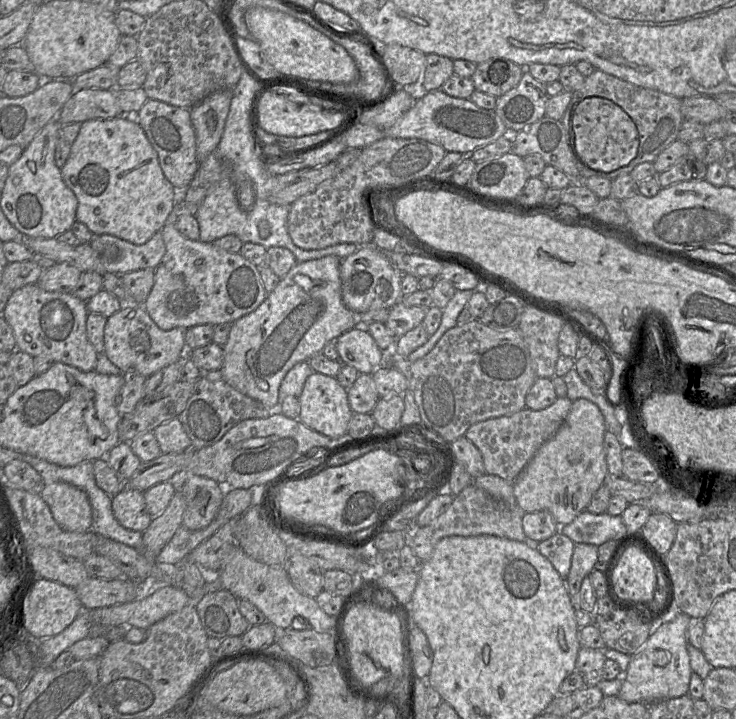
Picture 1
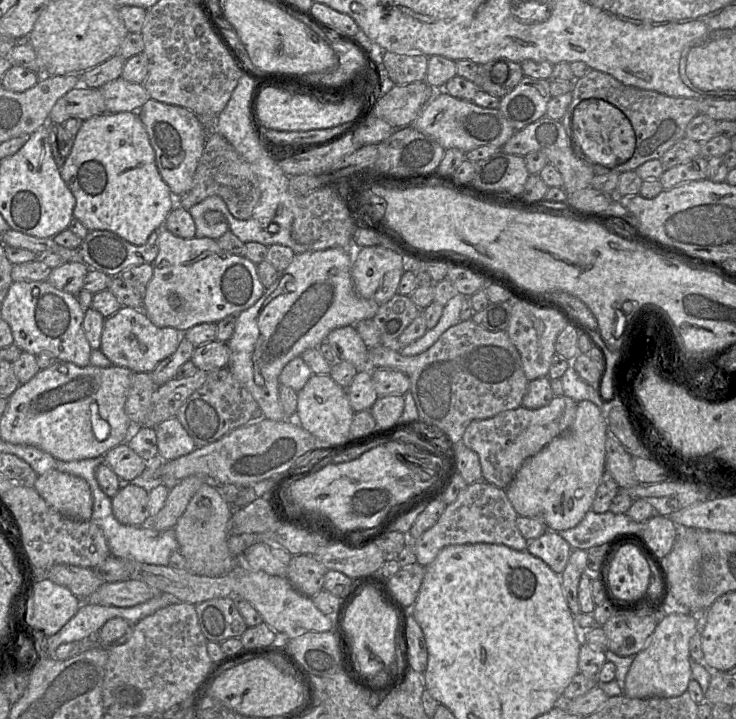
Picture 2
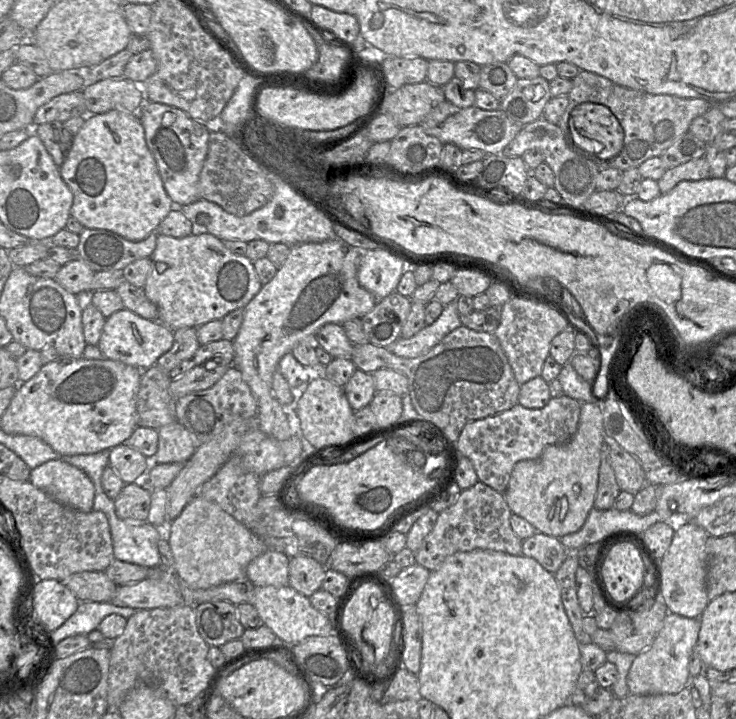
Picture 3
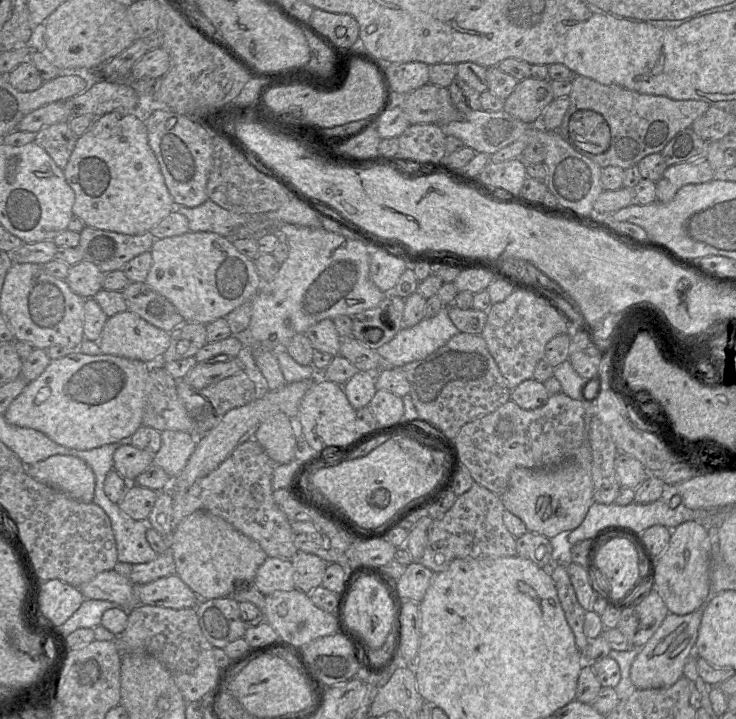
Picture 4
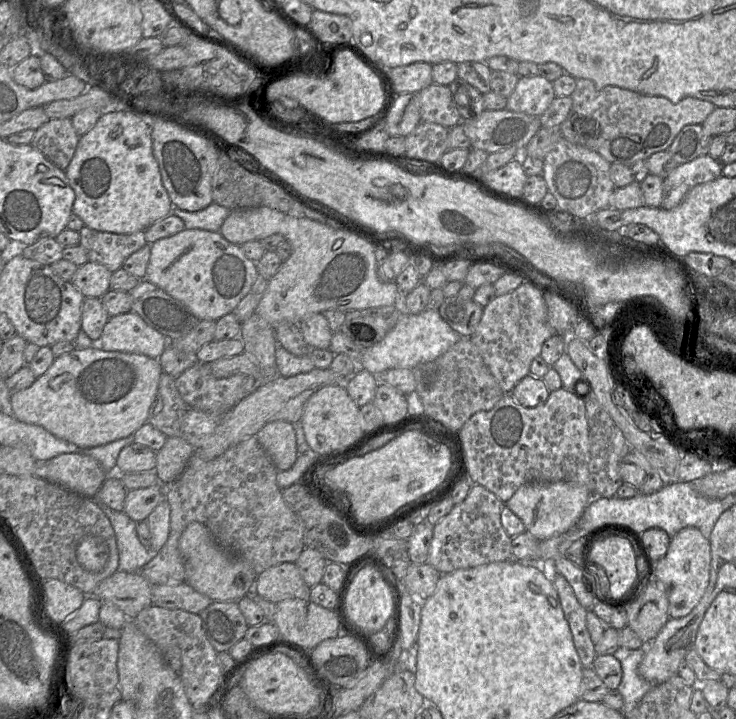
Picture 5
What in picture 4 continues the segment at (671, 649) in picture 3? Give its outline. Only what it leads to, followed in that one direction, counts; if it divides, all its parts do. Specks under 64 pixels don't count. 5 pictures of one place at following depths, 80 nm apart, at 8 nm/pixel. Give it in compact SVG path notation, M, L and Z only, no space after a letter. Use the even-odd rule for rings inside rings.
M703 607L686 614L669 613L658 630L640 648L630 668L630 679L638 690L670 687L682 676L689 657L695 653L695 644L703 616Z

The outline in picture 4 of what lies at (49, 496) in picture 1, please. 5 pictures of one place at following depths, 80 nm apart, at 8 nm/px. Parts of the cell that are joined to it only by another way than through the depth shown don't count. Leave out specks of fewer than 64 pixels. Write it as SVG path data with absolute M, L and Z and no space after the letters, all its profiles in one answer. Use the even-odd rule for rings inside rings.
M53 455L26 465L26 473L76 500L85 503L93 501L95 475L80 458L72 455Z

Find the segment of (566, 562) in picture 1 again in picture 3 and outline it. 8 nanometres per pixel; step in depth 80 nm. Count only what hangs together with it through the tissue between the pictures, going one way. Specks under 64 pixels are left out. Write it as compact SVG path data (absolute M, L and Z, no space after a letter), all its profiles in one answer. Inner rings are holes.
M536 533L522 540L522 555L535 559L544 569L555 574L569 555L558 538Z

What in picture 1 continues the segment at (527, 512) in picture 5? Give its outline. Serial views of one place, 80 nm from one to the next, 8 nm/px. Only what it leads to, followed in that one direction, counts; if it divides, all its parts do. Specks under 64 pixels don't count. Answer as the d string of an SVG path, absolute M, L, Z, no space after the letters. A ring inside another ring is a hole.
M585 398L572 401L565 420L554 433L535 452L533 457L513 481L513 492L517 505L525 512L547 510L559 526L571 523L586 510L594 493L603 484L608 475L604 449L606 425L599 407Z

